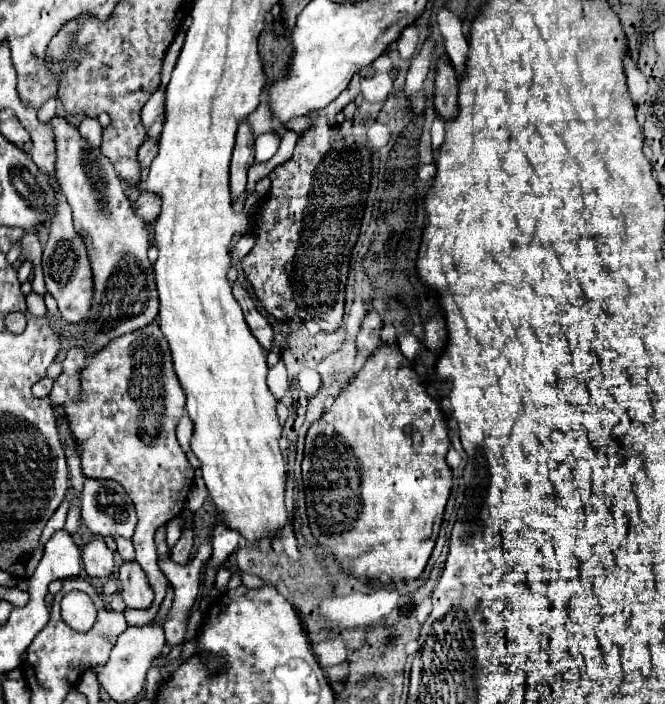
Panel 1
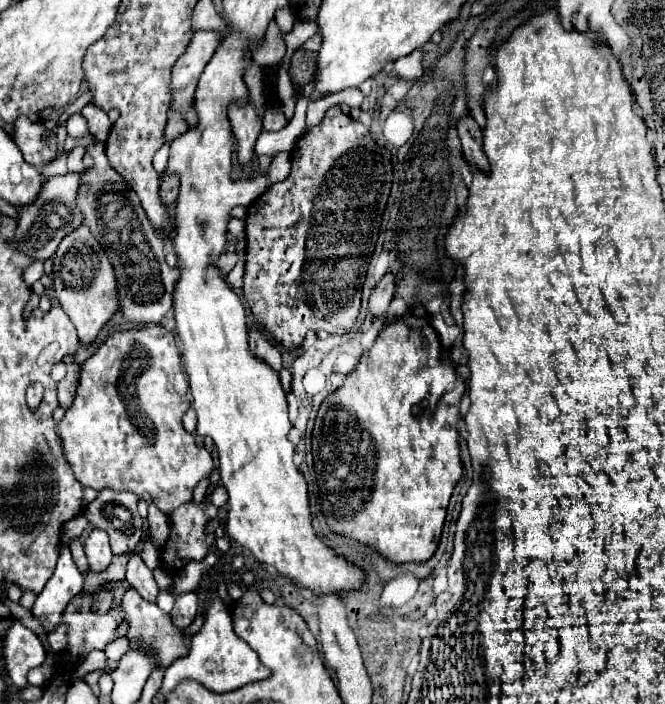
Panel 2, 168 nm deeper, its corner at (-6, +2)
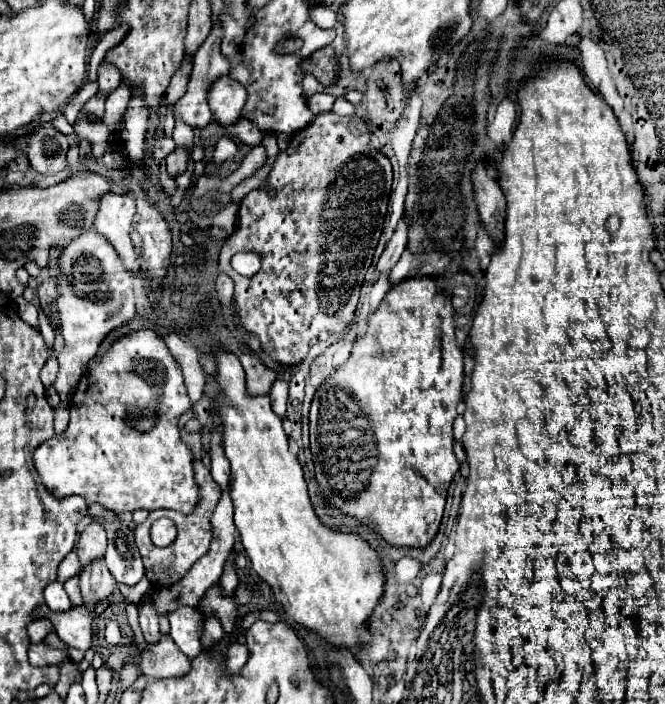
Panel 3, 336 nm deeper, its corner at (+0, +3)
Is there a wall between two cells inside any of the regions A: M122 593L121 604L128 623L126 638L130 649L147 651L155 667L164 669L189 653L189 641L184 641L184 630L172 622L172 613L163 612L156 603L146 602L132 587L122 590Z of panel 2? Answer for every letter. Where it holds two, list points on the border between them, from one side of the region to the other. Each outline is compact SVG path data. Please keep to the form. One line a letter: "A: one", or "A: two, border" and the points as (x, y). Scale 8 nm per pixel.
A: one

